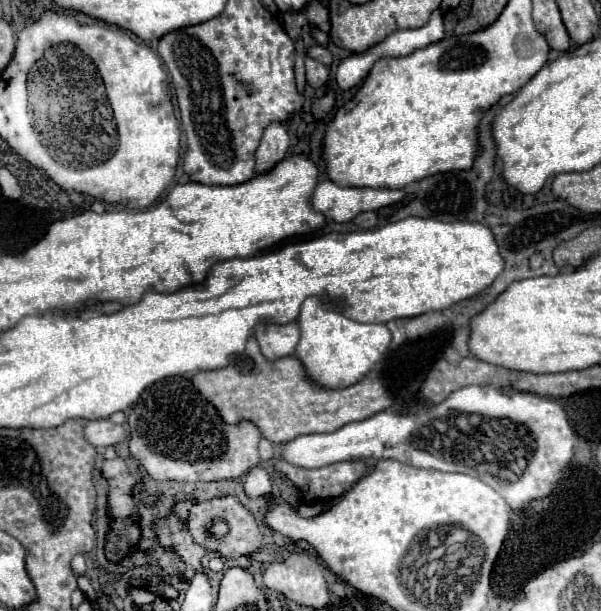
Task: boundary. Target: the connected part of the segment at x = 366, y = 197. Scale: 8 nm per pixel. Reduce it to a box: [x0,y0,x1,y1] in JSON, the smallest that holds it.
[312,178,404,222]

